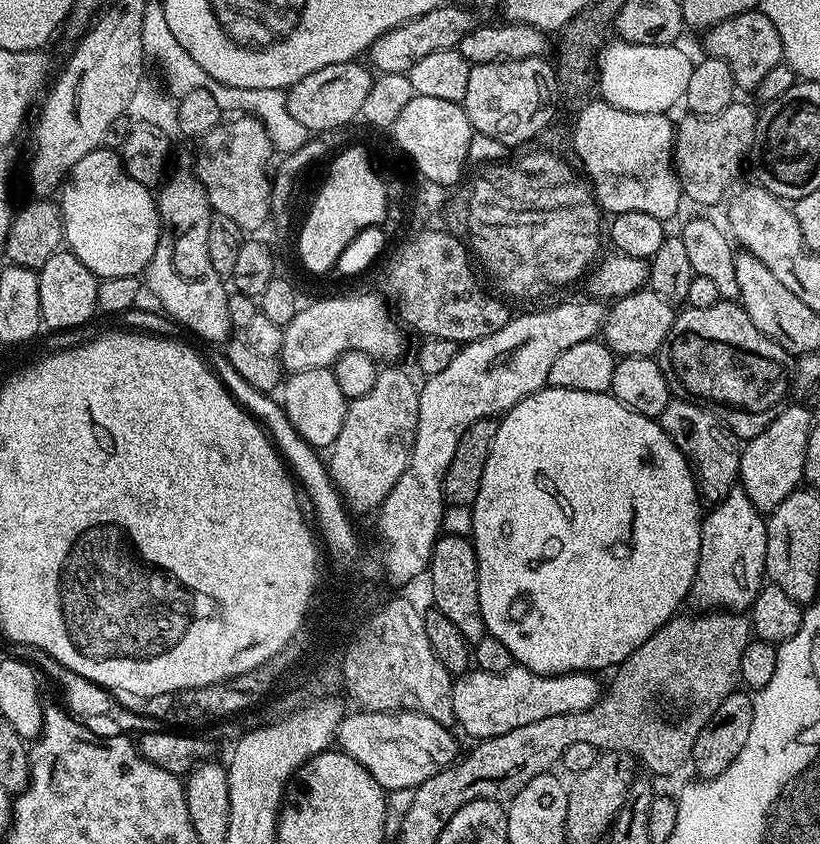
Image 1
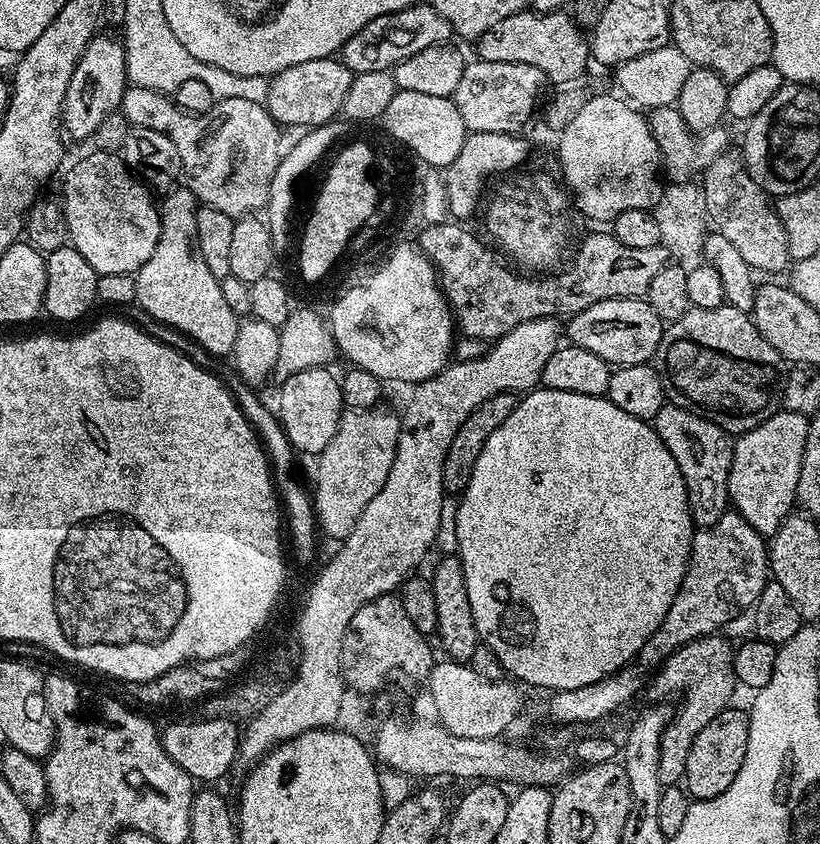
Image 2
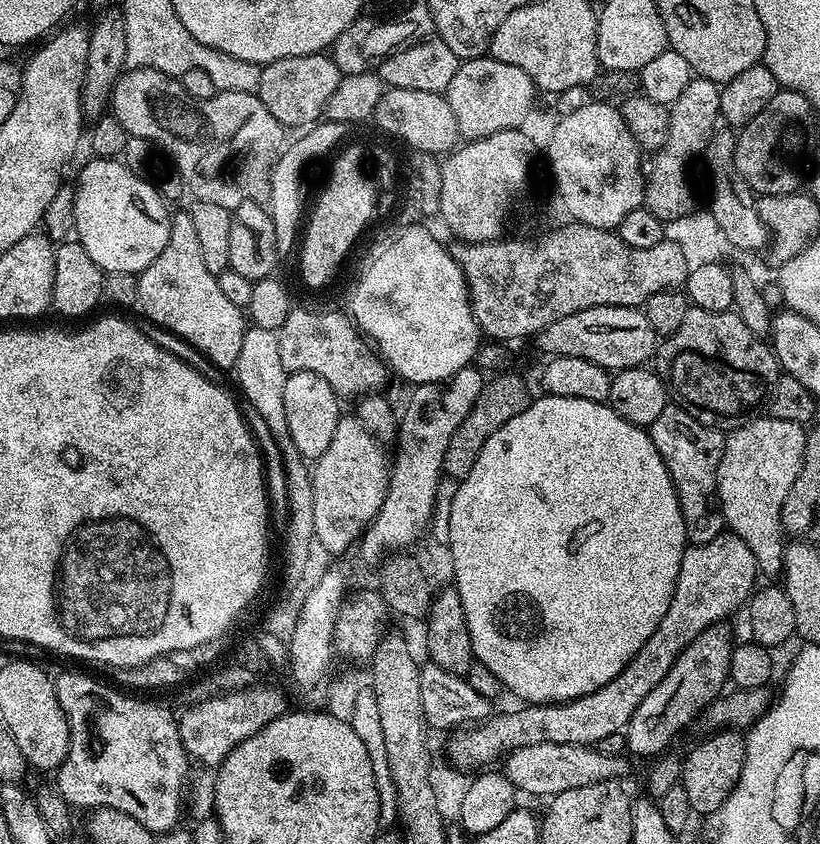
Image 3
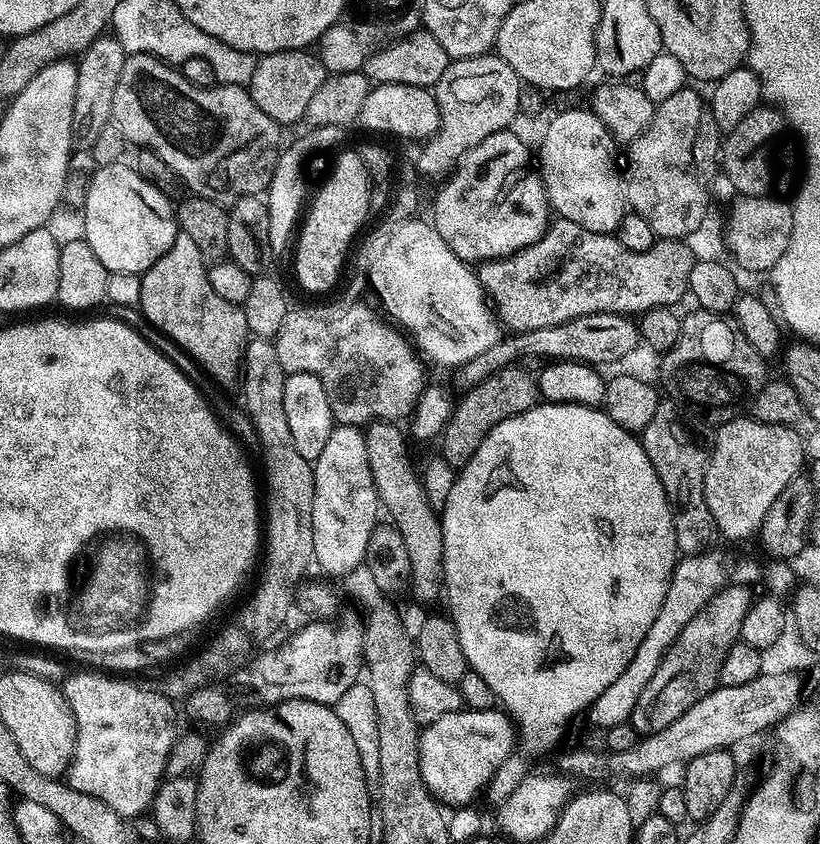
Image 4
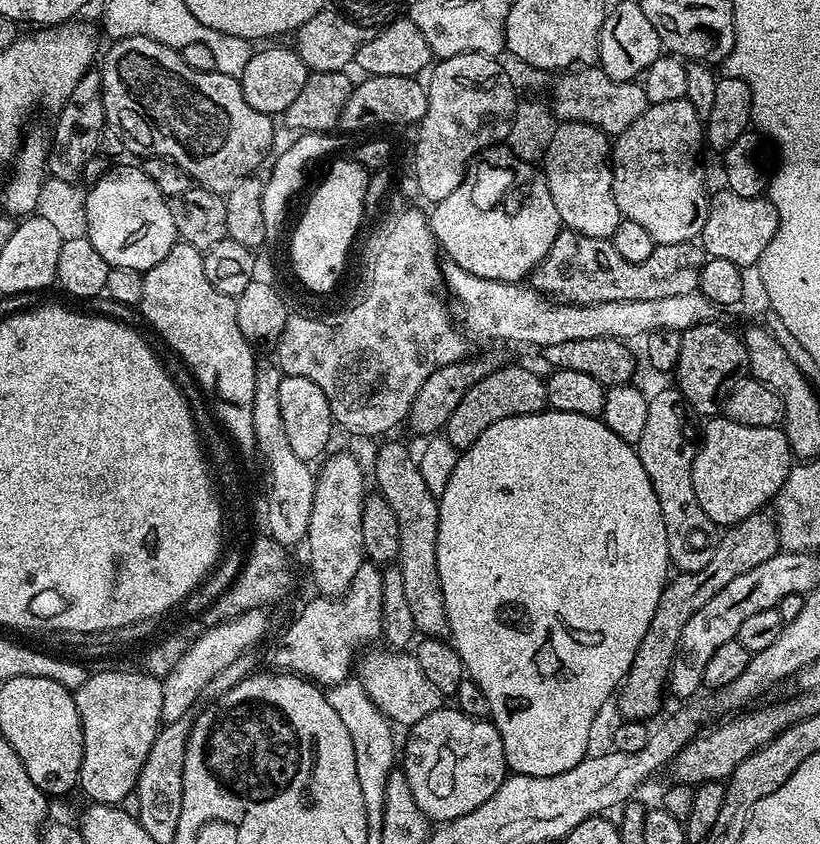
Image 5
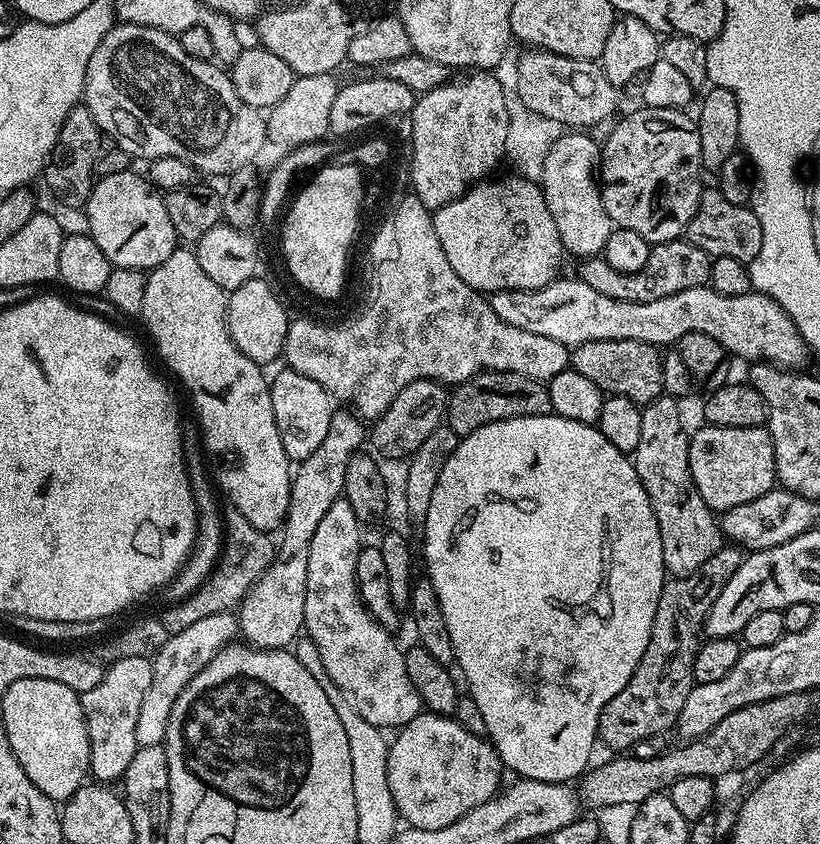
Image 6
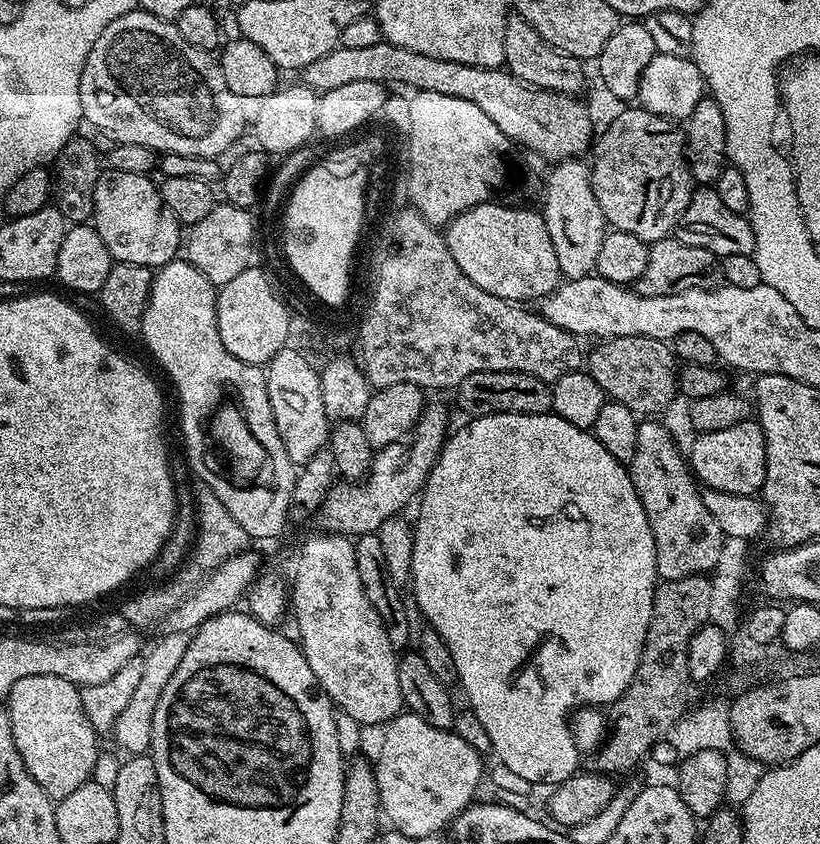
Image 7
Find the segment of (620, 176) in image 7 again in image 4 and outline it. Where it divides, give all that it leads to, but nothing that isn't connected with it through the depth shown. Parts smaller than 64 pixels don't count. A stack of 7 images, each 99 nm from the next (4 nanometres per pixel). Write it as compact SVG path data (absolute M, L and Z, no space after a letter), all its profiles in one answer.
M685 86L678 94L666 98L666 102L656 105L650 126L627 145L626 204L650 222L650 230L658 238L684 240L710 216L708 192L692 158L698 118L704 107L705 97L703 100L692 86Z

